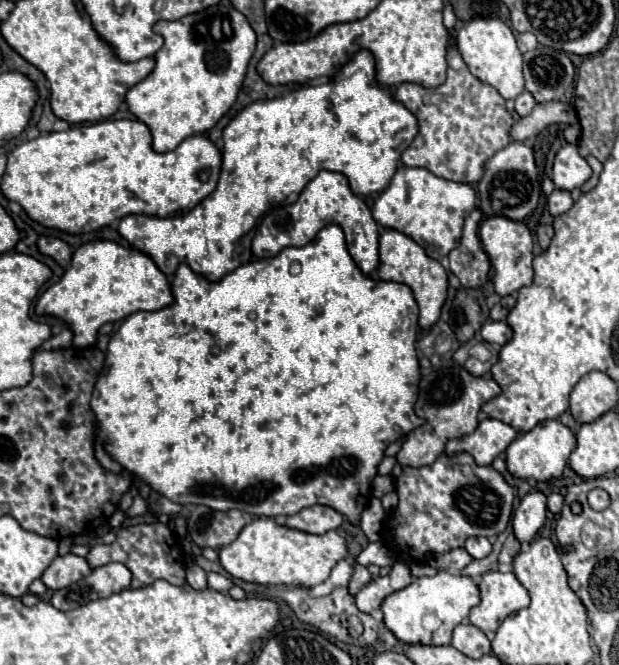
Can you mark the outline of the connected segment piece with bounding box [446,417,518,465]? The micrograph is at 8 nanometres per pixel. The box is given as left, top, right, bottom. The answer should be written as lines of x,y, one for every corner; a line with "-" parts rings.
484,417
474,433
448,441
446,453
454,455
466,451
474,457
478,465
490,465
500,453
506,451
506,447
516,439
516,435
516,429
512,429
510,425

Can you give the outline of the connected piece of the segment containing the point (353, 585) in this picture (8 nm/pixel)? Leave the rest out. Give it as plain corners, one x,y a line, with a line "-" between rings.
356,565
356,567
354,567
354,573
352,573
350,581
348,581
348,591
350,591
350,595
356,595
370,579
372,579
372,577
370,577
368,569
362,567
362,565

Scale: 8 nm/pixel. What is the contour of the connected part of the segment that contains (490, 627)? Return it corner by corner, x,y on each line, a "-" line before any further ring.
486,571
478,585
480,603
470,609
470,623
482,629
486,635
496,633
498,625
512,613
530,605
528,591
518,583
516,575

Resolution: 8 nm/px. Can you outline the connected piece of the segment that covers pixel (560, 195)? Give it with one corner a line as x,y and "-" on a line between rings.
554,189
554,191
550,193
550,197
548,197
550,215
556,217
556,215
566,213
566,211
572,207
572,203
574,203
574,201
572,201
572,197
570,197
568,191
558,191
558,189

